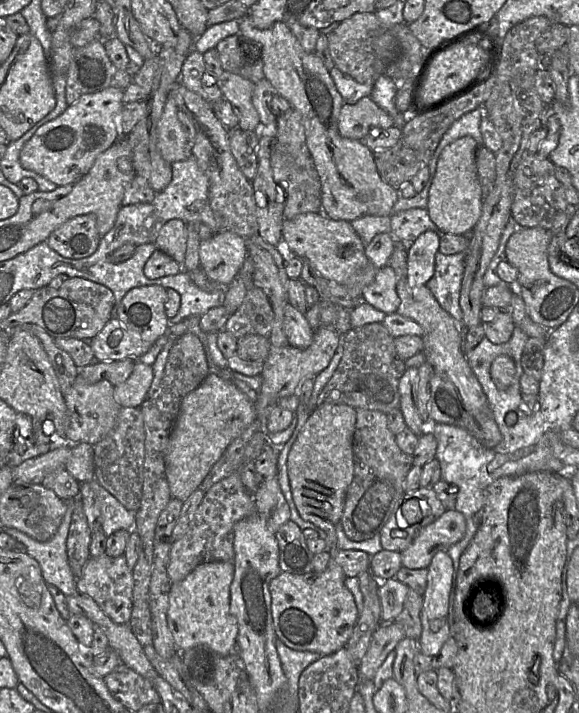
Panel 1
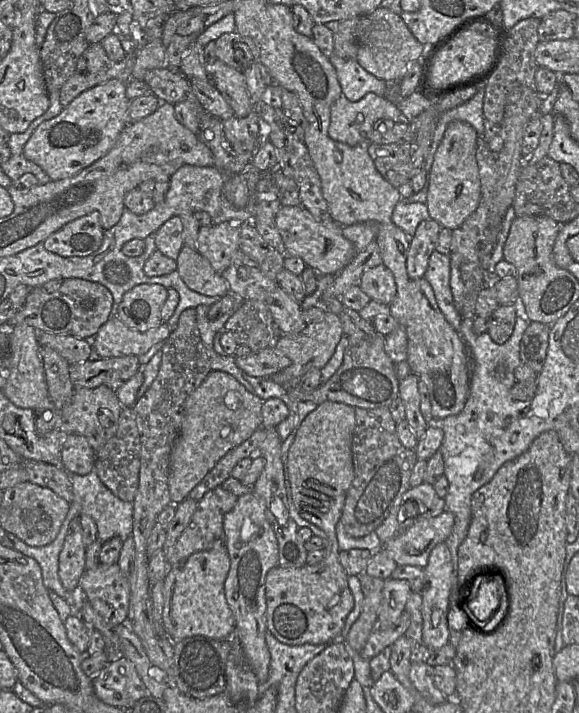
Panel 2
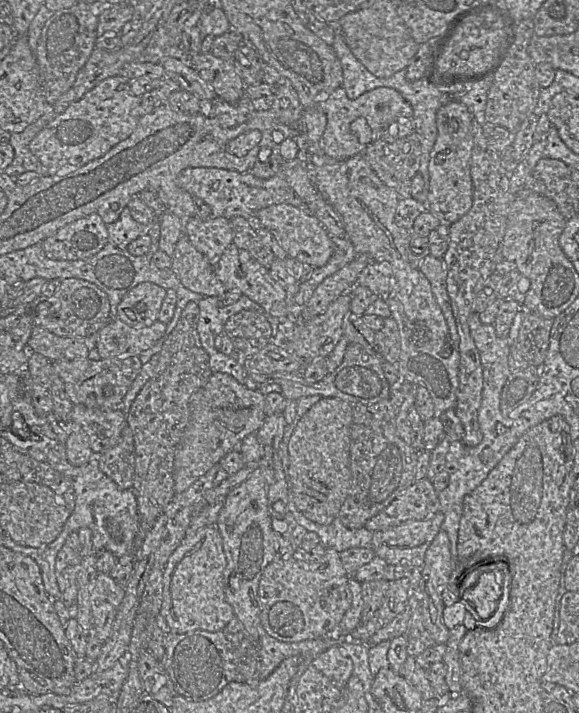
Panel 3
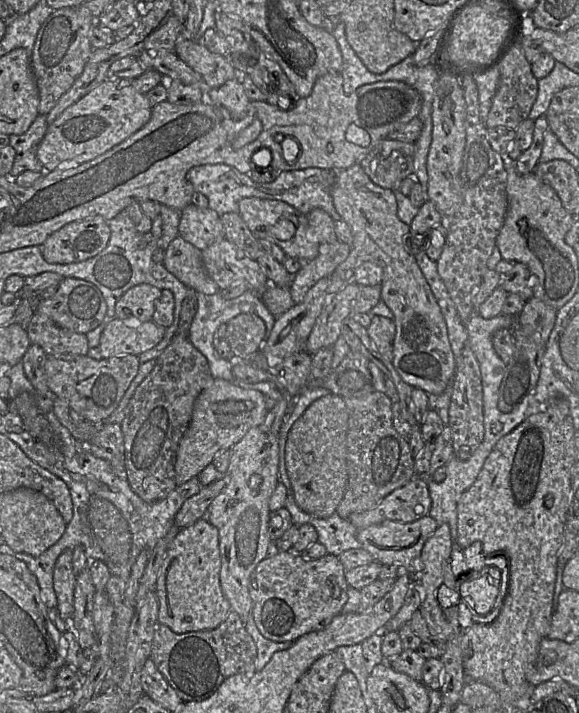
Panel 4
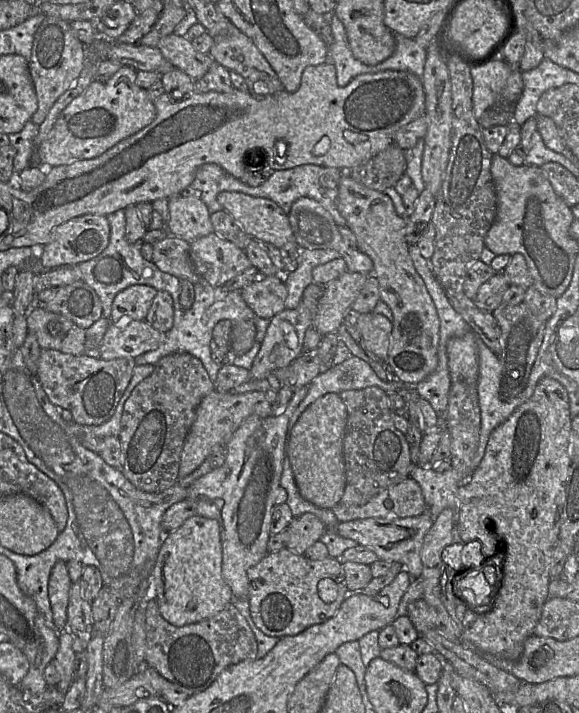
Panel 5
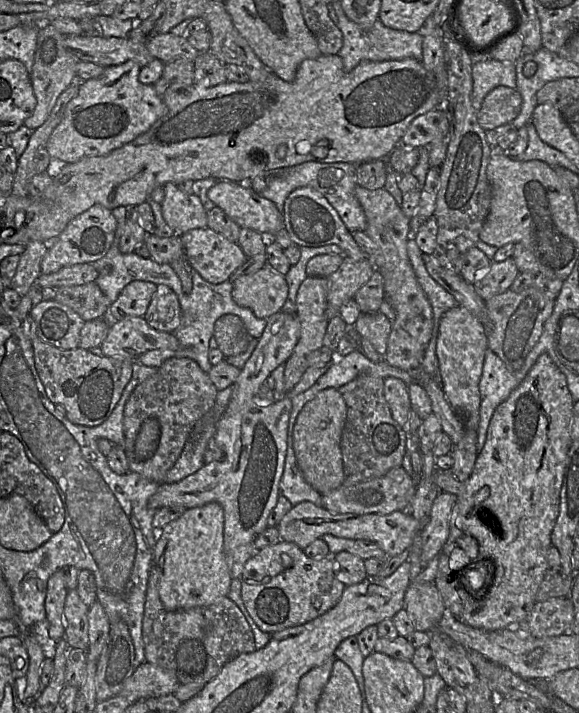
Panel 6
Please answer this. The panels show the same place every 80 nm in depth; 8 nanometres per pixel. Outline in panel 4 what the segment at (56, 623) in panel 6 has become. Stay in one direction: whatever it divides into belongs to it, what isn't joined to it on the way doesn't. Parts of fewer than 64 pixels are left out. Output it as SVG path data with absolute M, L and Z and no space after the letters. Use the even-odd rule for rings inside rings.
M73 549L63 551L53 570L53 587L57 597L56 610L60 617L70 621L74 611L74 588L77 575L72 567Z

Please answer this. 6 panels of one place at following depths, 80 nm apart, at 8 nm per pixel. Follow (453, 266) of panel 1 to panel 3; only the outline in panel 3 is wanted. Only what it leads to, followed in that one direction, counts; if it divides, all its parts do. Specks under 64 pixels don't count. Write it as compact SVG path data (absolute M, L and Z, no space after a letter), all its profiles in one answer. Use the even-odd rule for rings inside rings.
M426 254L420 263L420 271L431 285L435 299L442 310L450 338L457 350L457 327L453 318L442 261Z

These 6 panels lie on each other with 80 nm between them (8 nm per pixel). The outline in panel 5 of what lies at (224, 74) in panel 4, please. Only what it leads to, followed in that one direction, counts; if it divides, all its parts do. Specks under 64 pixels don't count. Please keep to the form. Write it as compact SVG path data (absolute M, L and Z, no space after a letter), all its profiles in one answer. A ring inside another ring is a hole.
M175 33L162 38L157 48L175 68L185 72L194 81L202 78L215 62L210 55L198 52L186 36L176 35Z

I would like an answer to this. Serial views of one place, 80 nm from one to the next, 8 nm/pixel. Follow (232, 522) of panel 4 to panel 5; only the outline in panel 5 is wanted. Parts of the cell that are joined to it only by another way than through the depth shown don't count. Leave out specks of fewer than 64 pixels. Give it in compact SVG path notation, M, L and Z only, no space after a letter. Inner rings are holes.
M309 385L294 391L286 410L278 416L259 417L251 415L233 433L225 445L227 457L224 464L198 478L187 487L187 498L195 504L197 515L215 519L220 524L222 541L222 575L232 590L234 597L247 599L249 581L247 571L256 565L268 553L267 543L270 537L272 510L275 507L277 491L280 487L284 458L284 443L289 420L307 394Z

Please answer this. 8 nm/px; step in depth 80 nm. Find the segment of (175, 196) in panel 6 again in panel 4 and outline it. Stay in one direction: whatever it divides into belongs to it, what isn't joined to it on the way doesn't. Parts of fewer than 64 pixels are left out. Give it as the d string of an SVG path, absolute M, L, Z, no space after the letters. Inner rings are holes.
M193 204L180 211L179 236L196 248L203 250L224 239L220 216L209 208Z

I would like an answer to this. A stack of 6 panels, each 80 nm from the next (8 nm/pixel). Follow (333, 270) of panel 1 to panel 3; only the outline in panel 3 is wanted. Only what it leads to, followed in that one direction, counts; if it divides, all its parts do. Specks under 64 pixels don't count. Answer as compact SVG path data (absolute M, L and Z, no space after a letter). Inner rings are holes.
M271 203L261 207L253 216L256 228L265 228L276 238L287 258L294 258L307 267L324 265L332 255L330 234L304 206L289 203Z

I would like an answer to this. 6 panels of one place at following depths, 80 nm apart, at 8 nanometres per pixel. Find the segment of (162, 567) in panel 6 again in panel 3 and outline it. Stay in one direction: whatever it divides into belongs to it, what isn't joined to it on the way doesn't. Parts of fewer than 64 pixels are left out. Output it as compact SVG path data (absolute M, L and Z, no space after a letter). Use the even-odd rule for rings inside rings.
M217 527L189 533L163 569L159 625L164 631L179 635L198 631L217 633L235 620L234 607L225 591L226 569L223 536Z

